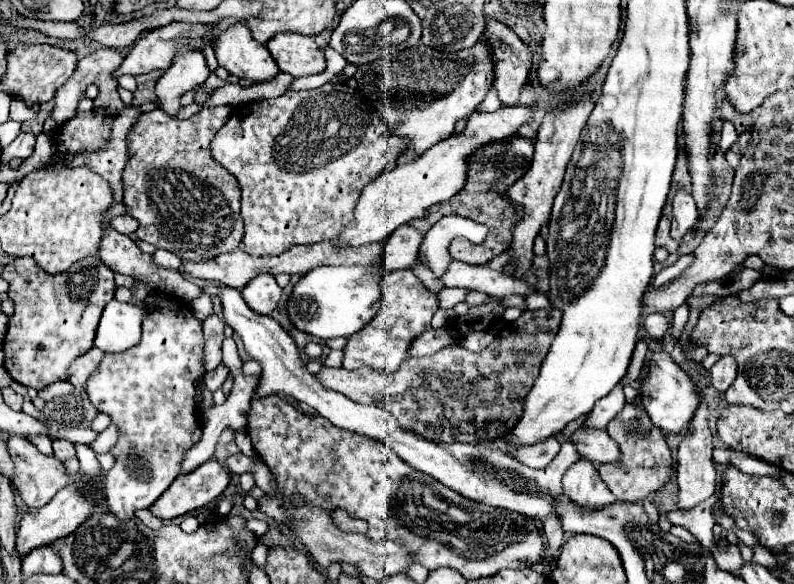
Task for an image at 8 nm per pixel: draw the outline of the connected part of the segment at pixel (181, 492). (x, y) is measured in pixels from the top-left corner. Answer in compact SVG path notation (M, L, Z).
M215 459L199 465L191 475L179 475L175 483L149 509L161 519L173 519L217 499L231 483L231 473Z

